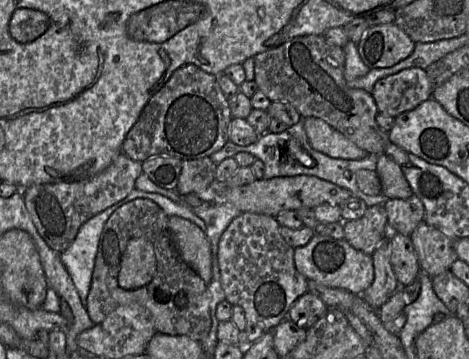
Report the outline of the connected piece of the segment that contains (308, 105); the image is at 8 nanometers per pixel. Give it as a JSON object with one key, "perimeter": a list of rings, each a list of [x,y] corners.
{"perimeter":[[[323,35],[295,37],[278,47],[259,53],[254,58],[254,81],[258,89],[271,102],[280,101],[291,104],[302,118],[315,117],[325,121],[356,146],[367,153],[379,155],[391,143],[388,132],[382,130],[376,123],[378,108],[372,94],[351,88],[344,78],[345,53],[344,49],[329,43]]]}

